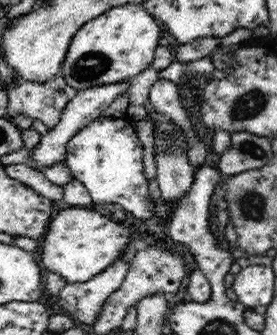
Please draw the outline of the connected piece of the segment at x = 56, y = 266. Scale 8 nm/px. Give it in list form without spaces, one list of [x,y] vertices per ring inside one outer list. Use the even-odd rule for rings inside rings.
[[[62,207],[50,221],[40,239],[42,265],[50,276],[62,277],[66,283],[84,283],[102,273],[122,255],[124,247],[132,239],[132,229],[116,222],[109,214],[94,209]]]

